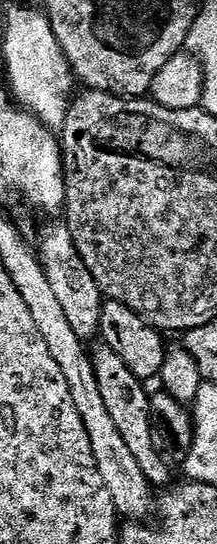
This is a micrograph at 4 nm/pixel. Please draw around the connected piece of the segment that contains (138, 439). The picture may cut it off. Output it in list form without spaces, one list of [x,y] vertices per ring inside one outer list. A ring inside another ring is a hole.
[[[105,344],[93,347],[94,371],[96,372],[96,384],[100,384],[100,394],[104,396],[104,406],[108,408],[108,414],[116,423],[120,436],[124,436],[124,444],[128,444],[128,452],[136,456],[136,462],[140,464],[140,470],[149,480],[151,487],[165,487],[171,481],[170,466],[161,450],[156,445],[156,439],[150,429],[150,394],[145,390],[143,379],[138,378],[112,352],[112,348]],[[167,481],[167,482],[166,482]],[[166,482],[166,483],[165,483]]]

